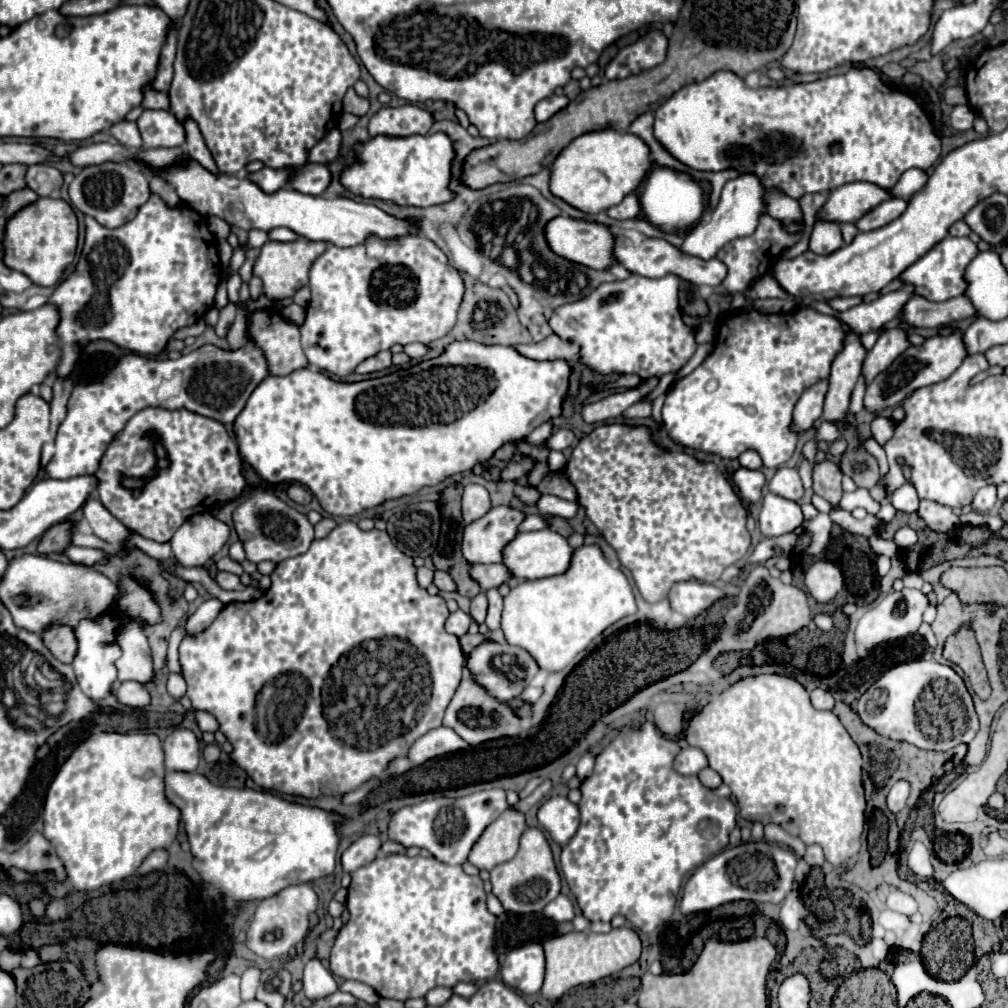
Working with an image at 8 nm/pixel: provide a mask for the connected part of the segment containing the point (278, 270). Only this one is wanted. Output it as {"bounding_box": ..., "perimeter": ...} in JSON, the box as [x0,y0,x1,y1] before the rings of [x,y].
{"bounding_box":[254,238,326,300],"perimeter":[[[298,238],[296,242],[268,240],[260,248],[260,254],[254,264],[254,276],[258,276],[262,280],[266,298],[270,298],[270,300],[290,298],[290,296],[294,296],[294,292],[298,288],[308,284],[308,272],[310,272],[314,260],[324,252],[324,248],[326,248],[326,242],[312,242],[312,240],[304,240],[304,238]]]}

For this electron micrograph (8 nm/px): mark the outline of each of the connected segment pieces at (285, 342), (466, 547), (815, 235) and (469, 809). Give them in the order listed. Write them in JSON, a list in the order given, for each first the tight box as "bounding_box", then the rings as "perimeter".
[{"bounding_box":[248,310,308,376],"perimeter":[[[256,310],[256,312],[252,312],[250,320],[248,320],[248,332],[250,332],[250,338],[264,350],[270,374],[286,376],[286,374],[298,370],[298,368],[304,368],[308,364],[308,360],[302,352],[302,346],[300,346],[298,326],[286,322],[284,316],[278,314],[276,310]]]},{"bounding_box":[462,506,524,564],"perimeter":[[[496,506],[486,516],[468,524],[462,540],[462,556],[470,564],[490,564],[502,560],[502,548],[516,536],[524,512],[510,506]]]},{"bounding_box":[808,220,844,254],"perimeter":[[[816,220],[816,224],[810,230],[810,242],[808,248],[814,254],[830,254],[836,248],[844,244],[842,234],[840,234],[840,224],[830,222],[830,220]]]},{"bounding_box":[388,788,508,864],"perimeter":[[[500,788],[488,792],[474,792],[462,798],[432,798],[416,806],[404,806],[390,816],[388,838],[402,844],[404,848],[426,848],[434,858],[446,864],[464,864],[472,846],[478,842],[482,832],[508,808],[506,792]]]}]

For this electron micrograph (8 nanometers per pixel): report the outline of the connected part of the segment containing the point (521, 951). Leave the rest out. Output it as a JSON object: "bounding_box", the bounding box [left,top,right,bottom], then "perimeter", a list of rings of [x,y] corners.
{"bounding_box":[502,942,544,994],"perimeter":[[[538,942],[526,944],[506,954],[502,968],[502,980],[506,986],[522,994],[538,994],[544,982],[544,950]]]}

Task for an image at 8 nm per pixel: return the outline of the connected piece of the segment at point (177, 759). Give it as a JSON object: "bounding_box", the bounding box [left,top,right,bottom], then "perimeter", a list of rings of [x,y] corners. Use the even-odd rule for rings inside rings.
{"bounding_box":[162,728,200,772],"perimeter":[[[176,728],[162,744],[166,768],[194,772],[200,762],[200,742],[188,728]]]}

